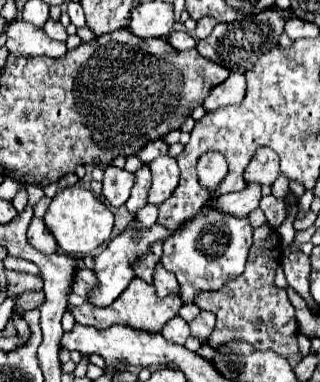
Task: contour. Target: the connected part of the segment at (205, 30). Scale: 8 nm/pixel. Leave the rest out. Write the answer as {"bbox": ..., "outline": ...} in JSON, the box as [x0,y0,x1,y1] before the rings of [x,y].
{"bbox":[196,16,216,40],"outline":[[[206,16],[206,18],[198,20],[196,36],[198,36],[200,40],[202,40],[202,38],[206,38],[206,36],[210,36],[210,34],[212,34],[212,30],[214,30],[214,26],[216,26],[216,20],[214,20],[214,18],[210,18],[210,16]]]}

